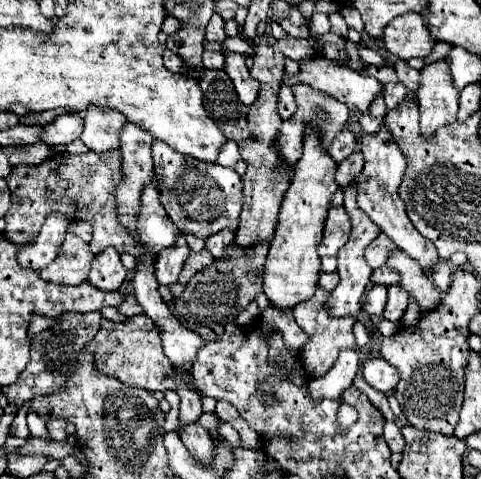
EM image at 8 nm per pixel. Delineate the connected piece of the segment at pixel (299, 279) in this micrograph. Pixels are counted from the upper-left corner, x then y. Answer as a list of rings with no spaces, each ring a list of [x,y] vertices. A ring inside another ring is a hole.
[[[308,130],[304,140],[304,154],[294,166],[294,178],[290,180],[290,186],[284,194],[276,234],[274,240],[270,242],[270,252],[264,264],[264,294],[268,296],[270,304],[276,306],[276,310],[280,312],[292,310],[298,302],[310,300],[312,294],[316,292],[320,276],[320,256],[316,252],[318,250],[316,246],[322,240],[328,204],[338,188],[334,172],[336,162],[332,160],[330,154],[322,152],[316,134]]]

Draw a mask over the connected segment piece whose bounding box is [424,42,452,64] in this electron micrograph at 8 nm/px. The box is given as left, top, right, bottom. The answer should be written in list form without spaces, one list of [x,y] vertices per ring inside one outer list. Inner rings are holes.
[[[436,42],[436,46],[434,46],[434,50],[430,52],[430,56],[424,58],[424,64],[430,64],[430,62],[434,62],[434,60],[438,60],[438,58],[444,58],[450,48],[452,48],[452,46],[448,46],[448,44],[444,44],[444,42]]]

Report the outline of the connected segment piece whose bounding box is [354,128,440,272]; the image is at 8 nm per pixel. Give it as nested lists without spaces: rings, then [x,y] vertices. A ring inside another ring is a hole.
[[[382,128],[376,134],[364,134],[360,150],[366,158],[366,164],[364,164],[364,170],[360,172],[360,176],[356,176],[356,180],[354,180],[356,194],[358,194],[358,198],[356,198],[358,206],[370,216],[370,220],[374,224],[378,224],[378,228],[382,228],[382,232],[402,252],[412,256],[422,266],[424,272],[430,272],[440,262],[440,256],[436,256],[436,246],[430,240],[424,240],[424,236],[420,236],[420,232],[416,232],[416,228],[412,228],[412,222],[408,220],[406,210],[404,210],[404,202],[398,196],[398,186],[402,182],[406,158],[400,154],[394,138],[388,134],[386,128]]]

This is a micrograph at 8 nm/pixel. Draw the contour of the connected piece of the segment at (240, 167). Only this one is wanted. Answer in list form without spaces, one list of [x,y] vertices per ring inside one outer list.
[[[226,140],[224,142],[224,148],[220,148],[218,164],[236,170],[240,176],[244,176],[244,172],[246,172],[246,162],[242,160],[242,156],[238,152],[238,144],[234,140]]]

